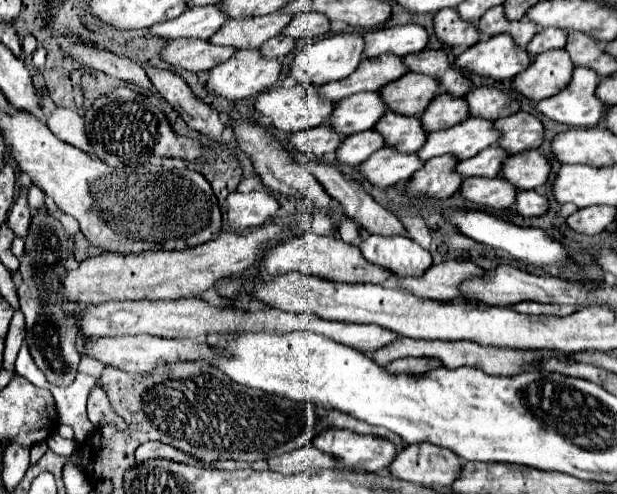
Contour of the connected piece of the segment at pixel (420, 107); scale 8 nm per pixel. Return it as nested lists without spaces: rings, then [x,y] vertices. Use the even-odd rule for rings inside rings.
[[[408,71],[398,81],[382,87],[380,95],[388,103],[390,111],[400,115],[420,117],[430,105],[430,101],[438,95],[438,91],[440,87],[436,79],[432,79],[430,75]]]

